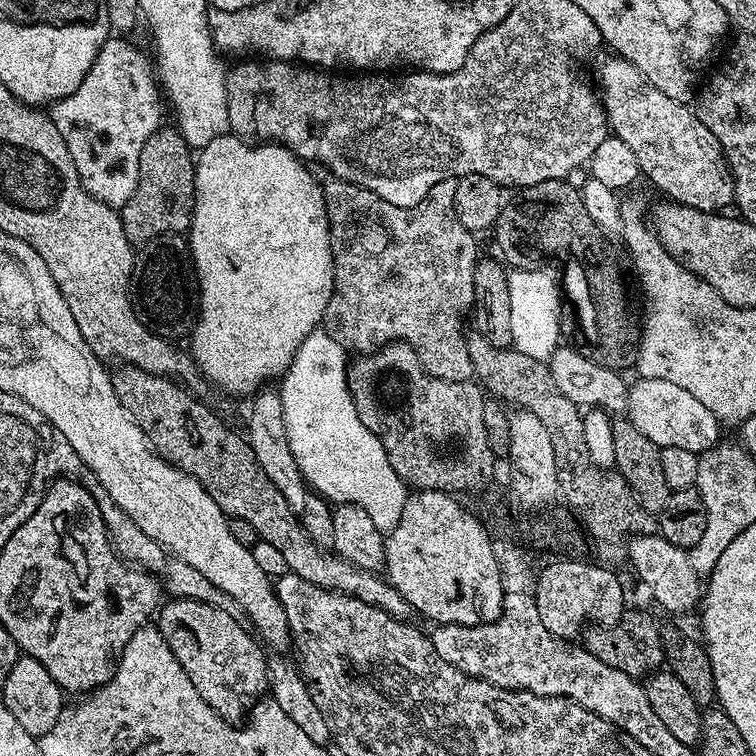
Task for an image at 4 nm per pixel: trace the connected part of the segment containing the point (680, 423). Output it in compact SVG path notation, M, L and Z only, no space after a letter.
M636 378L636 381L631 381L626 416L659 449L678 446L681 450L699 454L708 452L721 443L721 420L713 412L706 410L706 406L702 406L702 402L698 402L698 398L690 394L690 390L682 390L682 386L674 386L674 382L660 378Z

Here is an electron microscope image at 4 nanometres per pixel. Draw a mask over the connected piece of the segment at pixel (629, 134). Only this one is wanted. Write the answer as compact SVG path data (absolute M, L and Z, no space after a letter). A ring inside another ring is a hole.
M612 54L609 60L600 64L600 88L598 96L604 106L604 114L608 117L608 127L611 135L622 138L634 155L638 157L638 166L643 179L649 180L660 192L665 192L665 197L677 204L685 204L696 208L699 212L720 212L727 204L733 203L736 194L736 185L732 183L732 173L720 143L702 126L695 111L685 101L666 98L658 86L651 84L629 60Z

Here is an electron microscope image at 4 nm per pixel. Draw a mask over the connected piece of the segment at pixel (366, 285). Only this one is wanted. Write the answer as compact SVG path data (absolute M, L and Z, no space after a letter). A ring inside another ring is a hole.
M319 166L312 168L312 177L320 183L320 189L326 202L326 214L328 215L328 225L330 226L330 246L332 247L332 269L334 270L334 286L332 287L332 297L324 311L325 322L328 328L332 328L332 336L336 340L344 340L344 344L352 344L352 354L367 354L376 352L376 344L380 340L387 340L388 336L408 336L412 344L416 344L416 353L422 362L425 370L434 378L442 378L446 382L462 382L463 380L472 380L472 363L468 353L468 342L466 331L464 332L464 315L471 310L472 304L477 303L476 298L476 265L478 255L476 256L477 237L468 232L467 228L462 226L455 214L453 207L454 195L451 193L451 184L441 185L432 192L431 200L421 204L415 212L399 212L395 206L388 207L388 204L382 203L382 198L370 190L358 187L357 184L350 184L346 180L339 180L334 173L326 168Z

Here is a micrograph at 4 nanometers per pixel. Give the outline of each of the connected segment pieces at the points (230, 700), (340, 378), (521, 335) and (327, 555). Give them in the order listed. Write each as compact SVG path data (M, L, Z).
M169 599L158 612L160 633L174 658L182 670L186 670L190 682L194 682L201 696L213 701L224 700L222 716L229 722L239 721L244 712L243 706L236 700L256 700L270 688L269 657L264 656L265 649L258 643L257 637L240 622L237 617L226 614L226 610L193 600Z
M319 330L311 332L298 346L298 354L290 362L278 384L282 398L282 414L286 418L286 438L290 442L290 450L298 462L298 470L302 470L304 480L312 489L319 492L325 500L333 505L357 504L370 514L374 526L385 534L398 526L398 518L402 518L402 506L406 506L410 495L409 489L394 474L394 466L390 466L390 458L386 458L386 450L382 450L382 442L362 426L362 418L358 418L352 395L348 389L349 353L343 352L337 344L329 339L329 335Z
M509 271L506 276L508 282L508 306L510 308L510 334L512 335L512 344L522 354L528 354L530 358L535 360L549 361L552 358L553 353L556 352L558 345L561 343L560 340L560 300L562 304L562 288L556 280L548 272L511 272Z
M124 366L119 370L120 373L115 373L112 376L114 390L118 394L122 406L126 406L126 410L130 410L134 422L138 422L138 426L142 426L146 438L156 449L157 454L188 476L193 476L208 491L210 498L214 498L214 502L218 502L218 506L224 511L225 516L250 522L250 525L254 526L254 530L257 531L259 539L270 542L286 557L286 566L290 572L298 578L306 578L306 582L310 582L314 586L325 588L331 592L341 592L343 596L353 596L370 606L380 608L387 616L393 616L395 620L407 621L413 615L412 607L406 602L406 598L402 598L402 594L398 594L396 587L389 584L383 575L364 572L358 566L337 556L335 551L325 550L321 545L313 542L310 534L306 534L306 530L298 522L294 510L290 510L290 506L286 506L286 498L282 498L282 494L278 494L278 486L274 486L274 482L270 482L270 478L266 478L258 458L254 458L252 447L248 445L247 439L241 433L239 436L234 429L227 428L202 401L192 397L195 395L189 389L167 376L155 376L144 372L141 368Z

